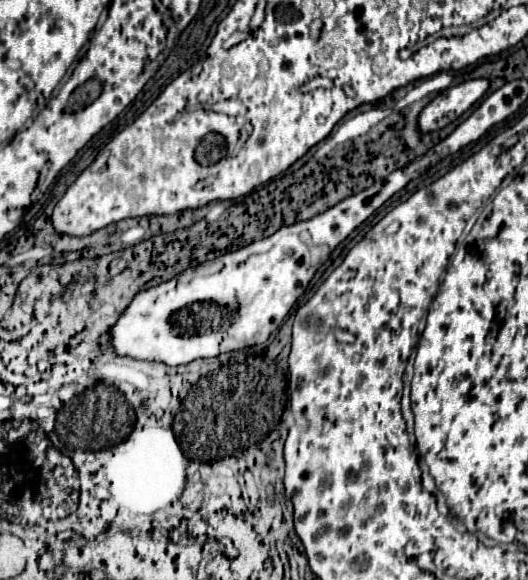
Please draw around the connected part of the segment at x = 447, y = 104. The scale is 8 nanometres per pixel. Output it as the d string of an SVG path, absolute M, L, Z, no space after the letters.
M471 79L441 91L419 115L421 131L437 131L463 115L489 89L489 79Z

